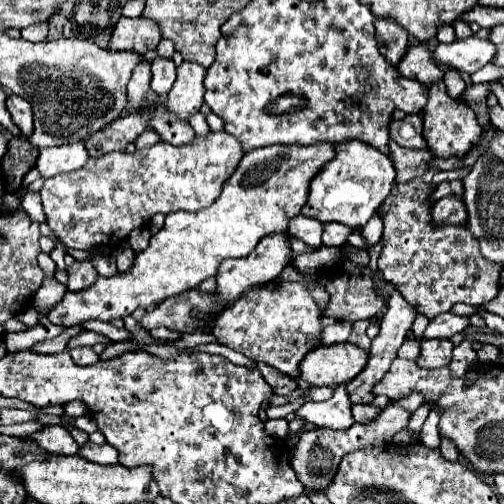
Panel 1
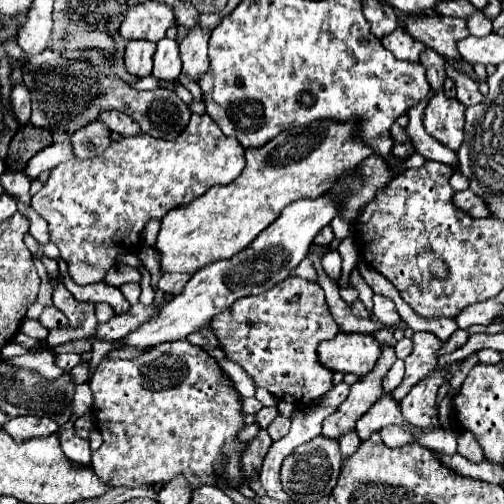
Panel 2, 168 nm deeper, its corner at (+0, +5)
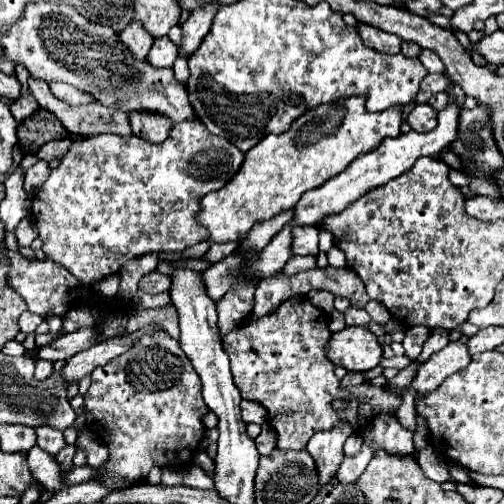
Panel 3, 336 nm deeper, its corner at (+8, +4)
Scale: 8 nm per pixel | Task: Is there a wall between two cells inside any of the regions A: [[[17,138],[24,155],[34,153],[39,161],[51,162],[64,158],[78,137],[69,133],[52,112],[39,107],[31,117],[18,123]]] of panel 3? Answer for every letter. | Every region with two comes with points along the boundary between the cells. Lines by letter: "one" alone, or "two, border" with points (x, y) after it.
A: two, border (73, 140), (67, 137), (50, 140), (33, 152)

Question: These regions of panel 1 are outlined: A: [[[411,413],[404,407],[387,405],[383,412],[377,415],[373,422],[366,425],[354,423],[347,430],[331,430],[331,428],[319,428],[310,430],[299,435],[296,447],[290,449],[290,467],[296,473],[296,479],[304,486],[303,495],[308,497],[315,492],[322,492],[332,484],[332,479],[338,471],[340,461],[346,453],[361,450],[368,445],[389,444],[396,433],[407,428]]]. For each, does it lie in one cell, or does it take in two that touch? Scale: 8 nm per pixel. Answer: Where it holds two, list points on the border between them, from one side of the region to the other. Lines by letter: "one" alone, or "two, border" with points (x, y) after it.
A: one

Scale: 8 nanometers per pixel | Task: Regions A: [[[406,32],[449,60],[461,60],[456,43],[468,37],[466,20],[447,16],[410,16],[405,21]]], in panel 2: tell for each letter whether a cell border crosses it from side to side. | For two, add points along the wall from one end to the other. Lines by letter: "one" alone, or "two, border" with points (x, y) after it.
A: one

